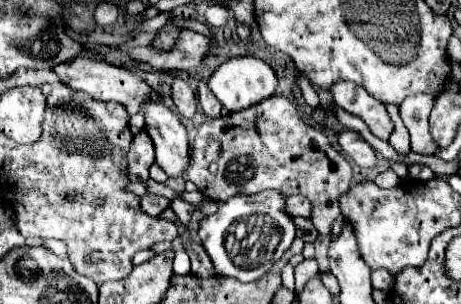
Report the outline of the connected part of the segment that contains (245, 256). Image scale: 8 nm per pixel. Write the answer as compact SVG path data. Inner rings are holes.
M269 189L255 195L237 195L219 203L217 213L201 221L199 237L205 251L213 259L217 275L251 283L259 281L291 247L295 239L295 223L287 213L285 195Z

